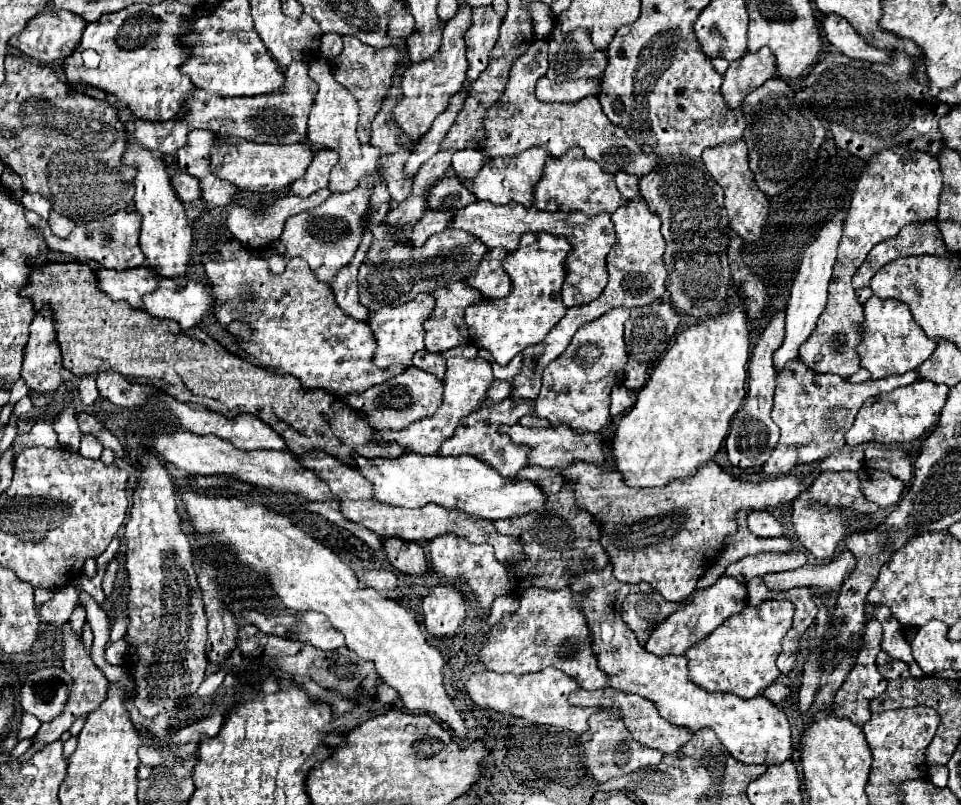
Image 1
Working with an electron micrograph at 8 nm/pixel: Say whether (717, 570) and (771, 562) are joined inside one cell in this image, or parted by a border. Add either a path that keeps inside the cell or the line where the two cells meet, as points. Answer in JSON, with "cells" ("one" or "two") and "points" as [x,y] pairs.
{"cells":"two","points":[[724,575],[730,565],[737,563],[744,557],[770,551],[783,553],[791,551],[794,547]]}

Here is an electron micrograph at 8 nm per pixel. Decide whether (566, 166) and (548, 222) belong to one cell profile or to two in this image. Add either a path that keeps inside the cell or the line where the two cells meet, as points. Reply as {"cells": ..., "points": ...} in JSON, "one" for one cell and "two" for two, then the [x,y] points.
{"cells":"two","points":[[532,207],[537,208],[537,210],[549,212],[582,212],[585,213],[588,217],[599,215],[601,212],[611,214]]}

